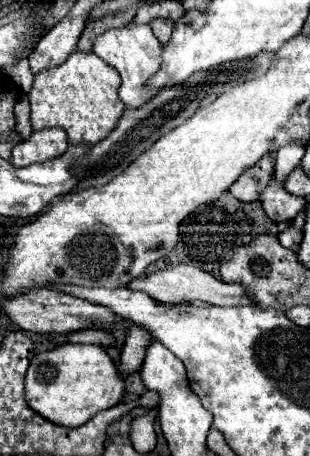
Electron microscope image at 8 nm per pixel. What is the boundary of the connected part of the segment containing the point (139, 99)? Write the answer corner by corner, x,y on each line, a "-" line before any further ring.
126,25
122,29
106,31
96,39
92,51
120,73
122,77
120,99
126,103
126,107
132,107
132,109
144,107
144,103
148,103
154,97
154,95
144,95
144,83
148,83
148,79
160,69
162,45
152,33
150,25

